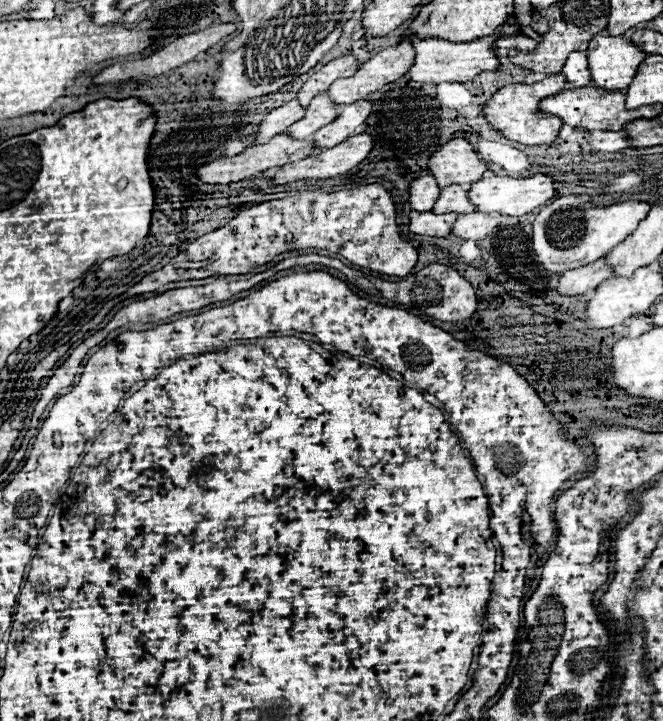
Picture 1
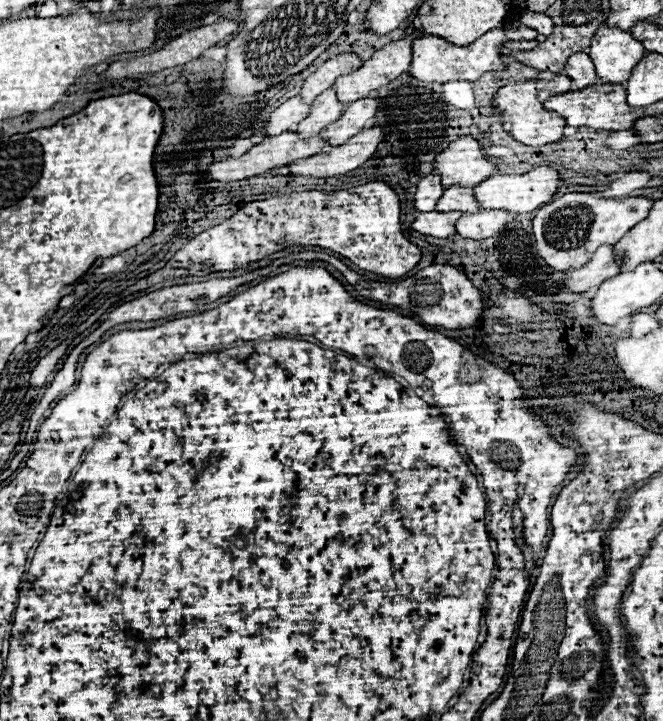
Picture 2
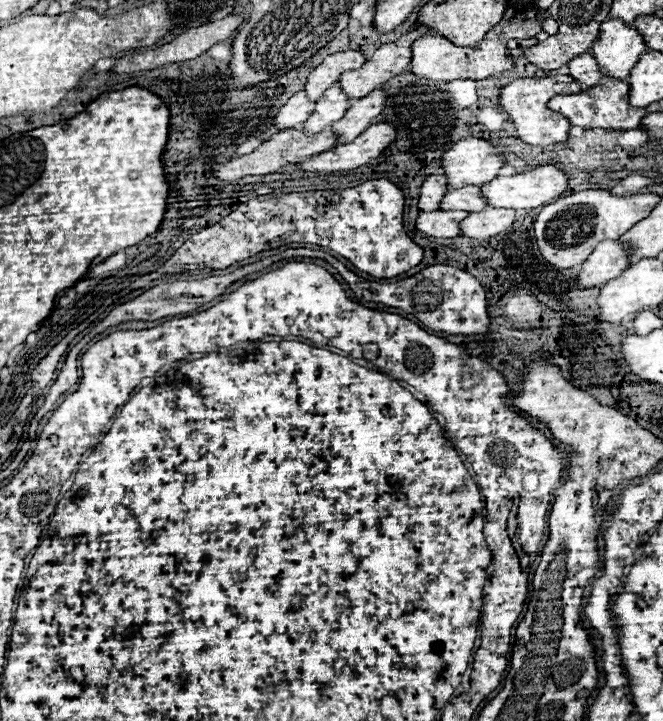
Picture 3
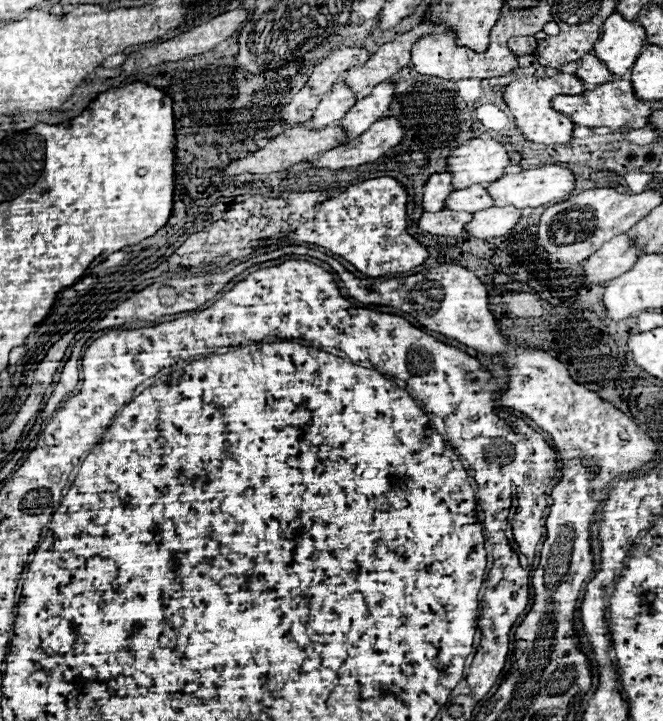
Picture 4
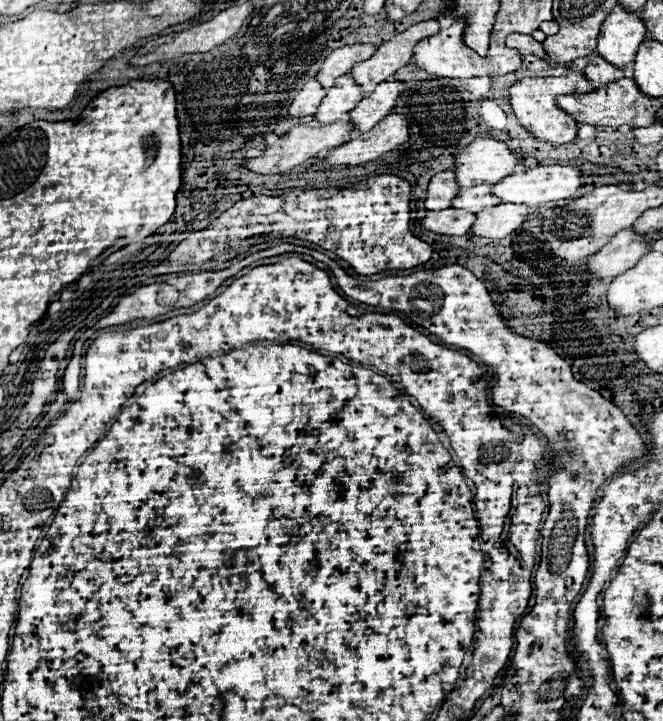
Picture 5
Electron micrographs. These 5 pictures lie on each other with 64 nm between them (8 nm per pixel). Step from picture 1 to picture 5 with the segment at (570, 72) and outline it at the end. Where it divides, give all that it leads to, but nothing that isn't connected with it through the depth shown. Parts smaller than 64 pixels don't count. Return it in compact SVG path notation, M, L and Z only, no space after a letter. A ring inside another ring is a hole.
M590 56L590 62L588 66L584 68L584 74L588 80L592 80L594 84L598 86L606 86L614 80L620 80L620 78L626 78L626 70L620 70L612 64L608 64L604 58L600 56Z

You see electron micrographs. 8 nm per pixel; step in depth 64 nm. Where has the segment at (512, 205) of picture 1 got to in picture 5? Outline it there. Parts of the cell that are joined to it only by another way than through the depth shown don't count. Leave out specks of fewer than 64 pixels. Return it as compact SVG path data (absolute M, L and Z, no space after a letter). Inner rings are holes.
M552 164L552 166L536 166L536 168L526 170L526 172L516 172L516 174L504 178L502 182L498 182L494 186L492 194L502 198L502 202L514 202L514 204L526 204L526 206L538 208L538 206L544 206L548 202L576 198L580 186L582 186L582 172L578 166Z

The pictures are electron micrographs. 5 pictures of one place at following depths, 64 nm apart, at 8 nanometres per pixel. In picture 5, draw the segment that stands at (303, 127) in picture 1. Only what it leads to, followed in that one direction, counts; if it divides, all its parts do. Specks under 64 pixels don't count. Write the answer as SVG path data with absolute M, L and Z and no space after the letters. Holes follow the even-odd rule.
M344 74L336 78L334 86L328 90L326 98L318 106L316 120L320 124L332 124L336 120L342 120L362 98L362 88L352 80L350 74Z

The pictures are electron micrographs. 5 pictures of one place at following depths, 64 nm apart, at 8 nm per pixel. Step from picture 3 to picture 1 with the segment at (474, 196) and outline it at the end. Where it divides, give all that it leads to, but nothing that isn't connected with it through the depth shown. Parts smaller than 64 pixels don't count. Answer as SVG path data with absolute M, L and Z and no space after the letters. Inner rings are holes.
M446 186L446 188L442 188L440 198L434 204L436 214L448 214L448 212L470 214L474 210L476 210L476 206L470 202L468 190L464 190L462 186Z

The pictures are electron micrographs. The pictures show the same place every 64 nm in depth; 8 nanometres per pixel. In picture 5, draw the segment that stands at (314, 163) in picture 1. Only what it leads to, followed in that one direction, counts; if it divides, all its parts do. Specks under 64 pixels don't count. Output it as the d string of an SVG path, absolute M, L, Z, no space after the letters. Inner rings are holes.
M388 114L388 118L380 120L370 132L364 132L360 138L346 142L346 146L338 146L330 150L326 162L336 164L366 164L378 160L384 152L394 150L396 146L408 142L408 120L402 114Z

